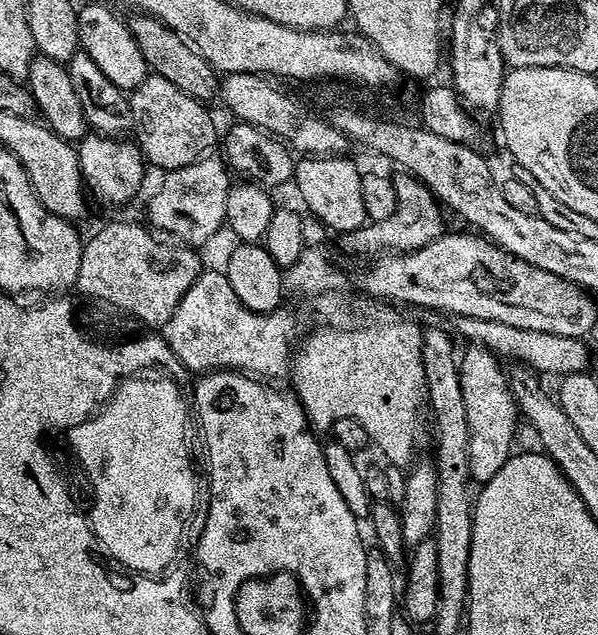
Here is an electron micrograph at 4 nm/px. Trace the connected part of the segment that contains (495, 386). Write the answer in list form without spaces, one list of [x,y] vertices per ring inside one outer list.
[[[472,344],[468,351],[459,355],[459,371],[461,380],[462,399],[465,400],[466,425],[469,429],[469,476],[476,484],[490,481],[494,472],[506,464],[506,460],[514,453],[512,441],[516,438],[516,418],[518,419],[518,407],[516,398],[512,395],[509,375],[503,370],[501,359],[483,344]]]

